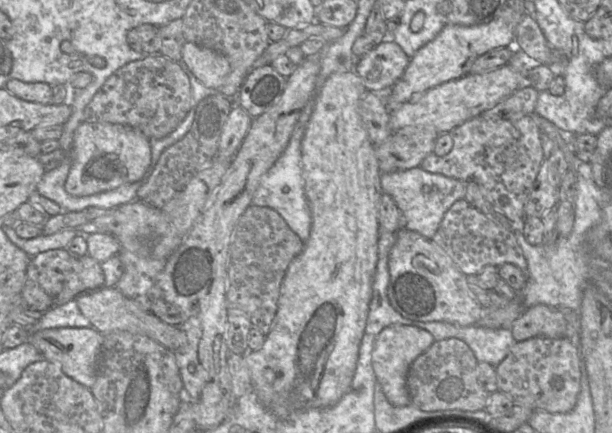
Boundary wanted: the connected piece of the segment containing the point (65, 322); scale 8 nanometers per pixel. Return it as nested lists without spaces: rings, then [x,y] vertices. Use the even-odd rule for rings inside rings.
[[[75,299],[69,302],[52,306],[42,313],[41,318],[32,326],[24,327],[29,333],[49,328],[90,328],[90,321],[80,312]]]

